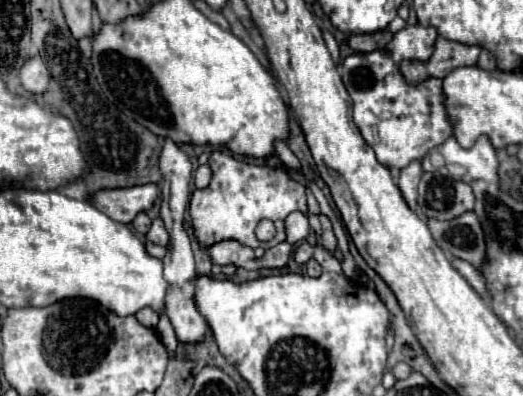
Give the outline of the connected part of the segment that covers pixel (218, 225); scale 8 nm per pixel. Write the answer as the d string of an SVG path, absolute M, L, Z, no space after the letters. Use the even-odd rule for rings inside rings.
M214 151L208 159L212 169L212 181L206 189L196 189L190 197L190 217L194 227L194 237L200 245L214 245L222 239L238 239L248 247L270 249L286 239L284 219L292 211L306 211L306 187L288 177L286 169L252 167L248 163L236 161L222 151ZM272 219L276 225L276 237L268 243L258 241L254 229L258 221Z

